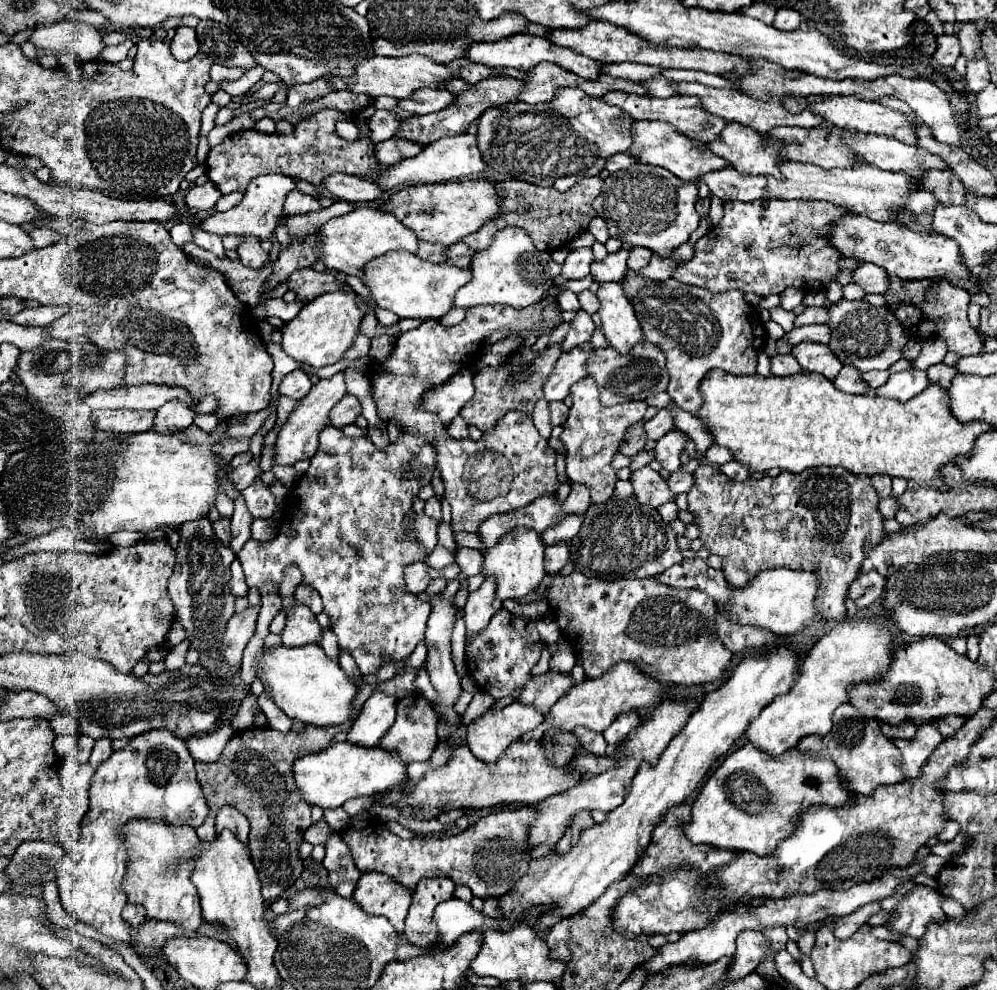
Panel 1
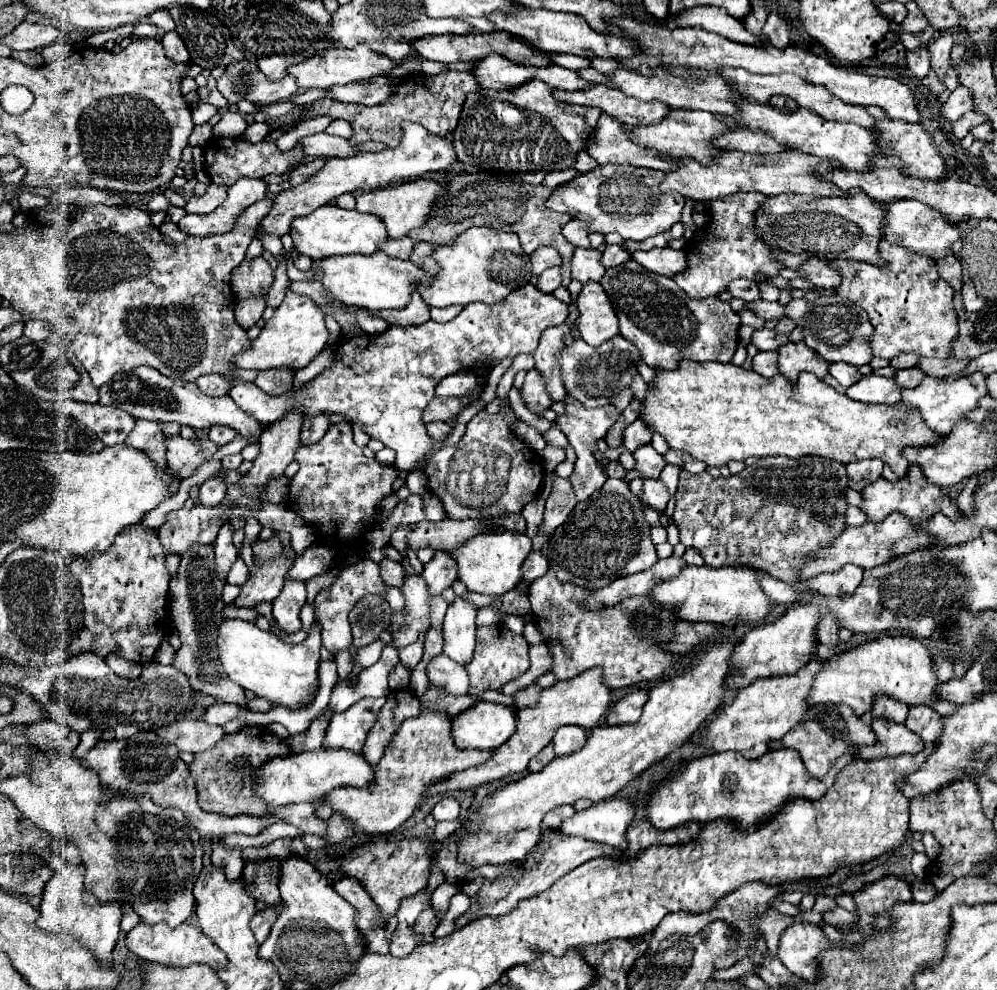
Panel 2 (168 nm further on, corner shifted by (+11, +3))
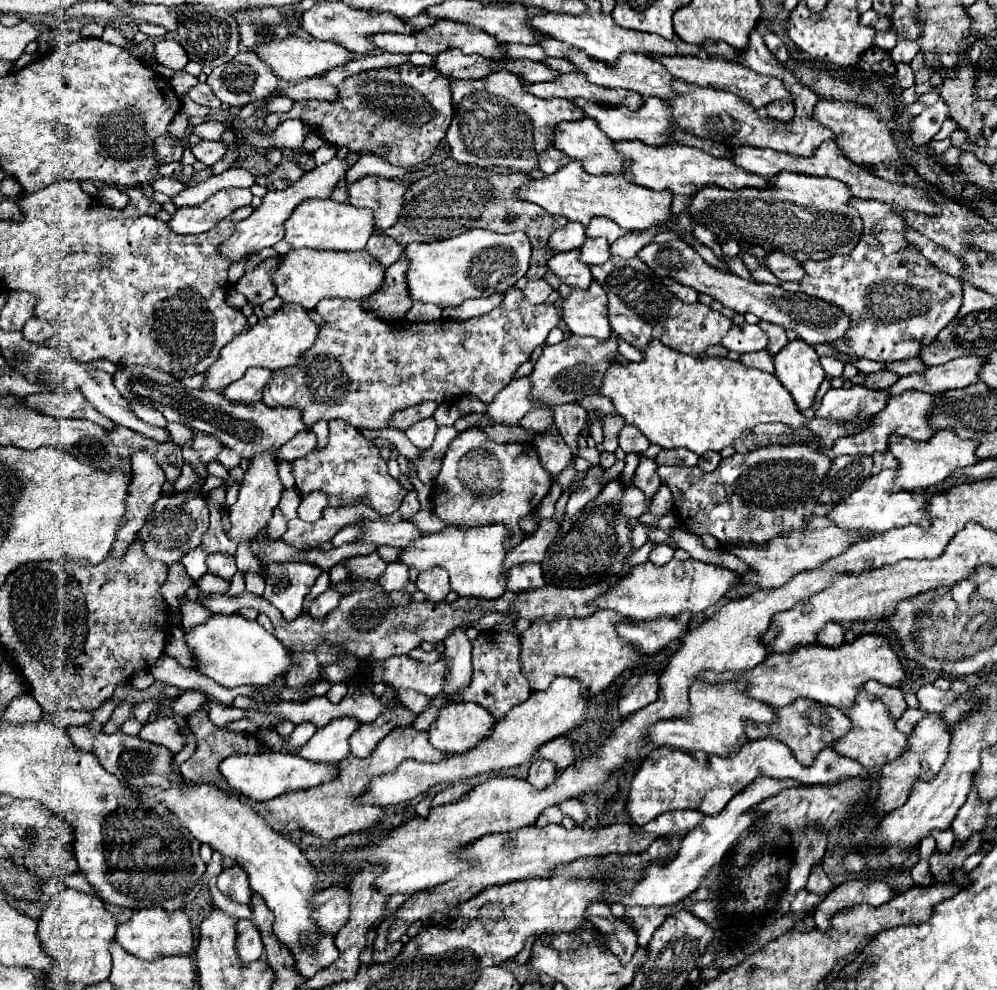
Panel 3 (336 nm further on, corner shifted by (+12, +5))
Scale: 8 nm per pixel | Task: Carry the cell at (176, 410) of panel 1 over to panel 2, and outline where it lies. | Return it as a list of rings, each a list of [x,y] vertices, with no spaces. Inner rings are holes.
[[[141,421],[129,433],[127,445],[129,447],[135,447],[135,449],[139,449],[143,453],[147,453],[149,459],[157,463],[157,469],[163,471],[167,467],[167,459],[165,459],[165,439],[167,439],[167,435],[159,429],[157,423]]]

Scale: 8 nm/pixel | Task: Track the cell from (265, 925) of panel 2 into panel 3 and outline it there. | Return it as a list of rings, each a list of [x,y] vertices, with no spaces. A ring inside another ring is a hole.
[[[238,921],[236,923],[238,931],[238,955],[244,963],[256,961],[264,953],[264,945],[260,935],[256,935],[256,925],[252,921]]]

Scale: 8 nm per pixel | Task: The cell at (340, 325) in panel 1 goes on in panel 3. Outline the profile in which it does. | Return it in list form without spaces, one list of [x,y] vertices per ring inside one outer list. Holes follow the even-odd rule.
[[[282,303],[282,307],[270,315],[260,319],[254,327],[250,327],[246,333],[240,333],[234,337],[222,351],[220,357],[210,365],[206,371],[206,385],[204,389],[222,391],[232,381],[240,379],[248,367],[266,367],[266,369],[284,369],[294,363],[298,363],[300,355],[304,355],[316,341],[318,325],[310,319],[310,311],[304,307],[298,307],[294,303]]]

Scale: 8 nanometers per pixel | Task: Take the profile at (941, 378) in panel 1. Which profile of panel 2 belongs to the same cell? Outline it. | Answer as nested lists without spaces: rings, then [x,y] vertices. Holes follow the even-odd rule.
[[[909,367],[909,369],[901,369],[901,371],[897,371],[893,379],[895,379],[895,383],[897,383],[901,389],[907,389],[907,387],[915,387],[915,385],[919,385],[923,377],[925,377],[923,371]]]

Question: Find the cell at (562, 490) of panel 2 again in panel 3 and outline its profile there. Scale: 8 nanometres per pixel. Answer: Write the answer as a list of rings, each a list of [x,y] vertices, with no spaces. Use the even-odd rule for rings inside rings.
[[[554,517],[540,519],[538,529],[532,535],[524,537],[518,547],[508,551],[504,567],[510,569],[510,567],[514,567],[518,563],[540,563],[540,559],[546,553],[546,547],[554,539],[556,531],[558,531],[558,523],[554,521]]]

